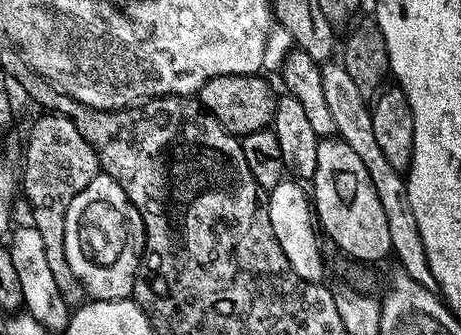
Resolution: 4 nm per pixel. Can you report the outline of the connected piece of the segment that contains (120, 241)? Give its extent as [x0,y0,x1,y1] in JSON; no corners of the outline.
[65,172,143,299]

